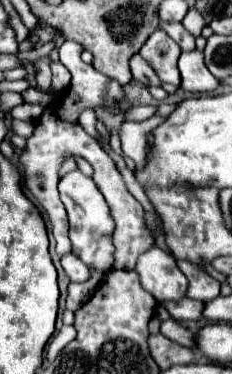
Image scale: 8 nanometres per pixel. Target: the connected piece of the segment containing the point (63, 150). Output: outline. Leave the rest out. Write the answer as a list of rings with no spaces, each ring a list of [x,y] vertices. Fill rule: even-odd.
[[[64,41],[64,45],[60,47],[60,55],[62,55],[62,65],[70,71],[72,79],[70,79],[70,87],[66,93],[62,93],[60,97],[56,97],[46,109],[44,113],[38,117],[38,121],[34,123],[34,133],[26,139],[26,149],[20,155],[20,165],[22,165],[22,183],[24,187],[34,195],[34,199],[40,203],[40,207],[48,213],[50,225],[52,225],[52,235],[56,239],[56,253],[60,257],[72,253],[72,245],[68,239],[68,219],[66,219],[66,209],[58,197],[58,171],[60,165],[66,157],[82,157],[86,159],[92,167],[94,167],[94,181],[98,183],[98,189],[106,195],[106,201],[112,209],[112,217],[116,221],[116,231],[114,231],[114,247],[116,247],[116,263],[114,269],[134,269],[134,263],[138,259],[140,253],[148,251],[154,245],[152,233],[146,227],[144,221],[144,207],[130,195],[130,191],[124,187],[122,175],[118,173],[116,165],[112,163],[112,157],[80,127],[78,117],[84,109],[94,109],[98,107],[112,107],[118,109],[122,113],[122,117],[126,115],[126,111],[132,107],[130,101],[126,101],[124,97],[124,87],[116,81],[110,79],[102,73],[98,73],[92,65],[84,63],[80,59],[80,51],[82,47],[76,41]],[[120,95],[124,97],[124,107],[120,107]]]

